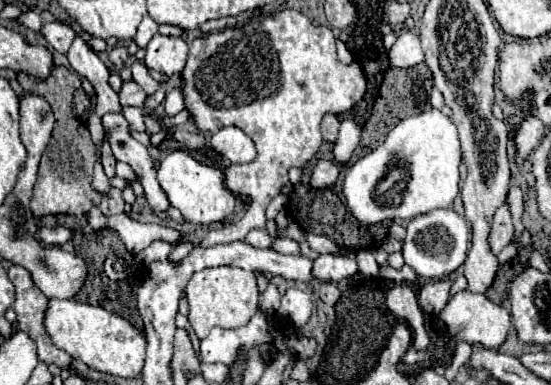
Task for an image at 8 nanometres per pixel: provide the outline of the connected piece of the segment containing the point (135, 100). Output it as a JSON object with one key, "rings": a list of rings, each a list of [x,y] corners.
{"rings":[[[124,82],[124,86],[122,86],[118,96],[120,96],[120,104],[122,106],[140,106],[144,110],[144,114],[150,112],[150,108],[144,106],[146,92],[136,82]]]}

